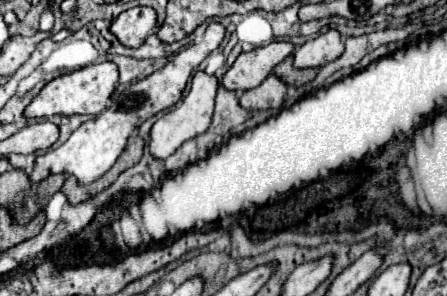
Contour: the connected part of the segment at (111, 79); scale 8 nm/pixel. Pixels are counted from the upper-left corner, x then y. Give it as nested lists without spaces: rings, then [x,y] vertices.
[[[102,62],[102,64],[90,64],[84,68],[78,68],[68,74],[60,74],[54,80],[50,80],[26,106],[24,116],[26,118],[46,118],[54,114],[72,116],[72,114],[100,114],[106,108],[106,102],[110,100],[114,88],[118,84],[118,68],[114,62]]]

